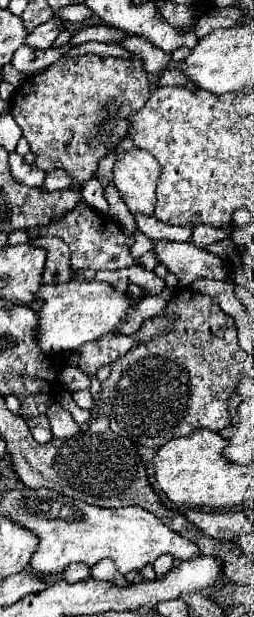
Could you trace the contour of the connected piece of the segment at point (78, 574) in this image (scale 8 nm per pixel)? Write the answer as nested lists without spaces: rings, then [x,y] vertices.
[[[74,563],[70,565],[70,569],[66,569],[66,573],[62,573],[64,581],[84,581],[90,579],[90,567],[82,565],[82,563]]]

